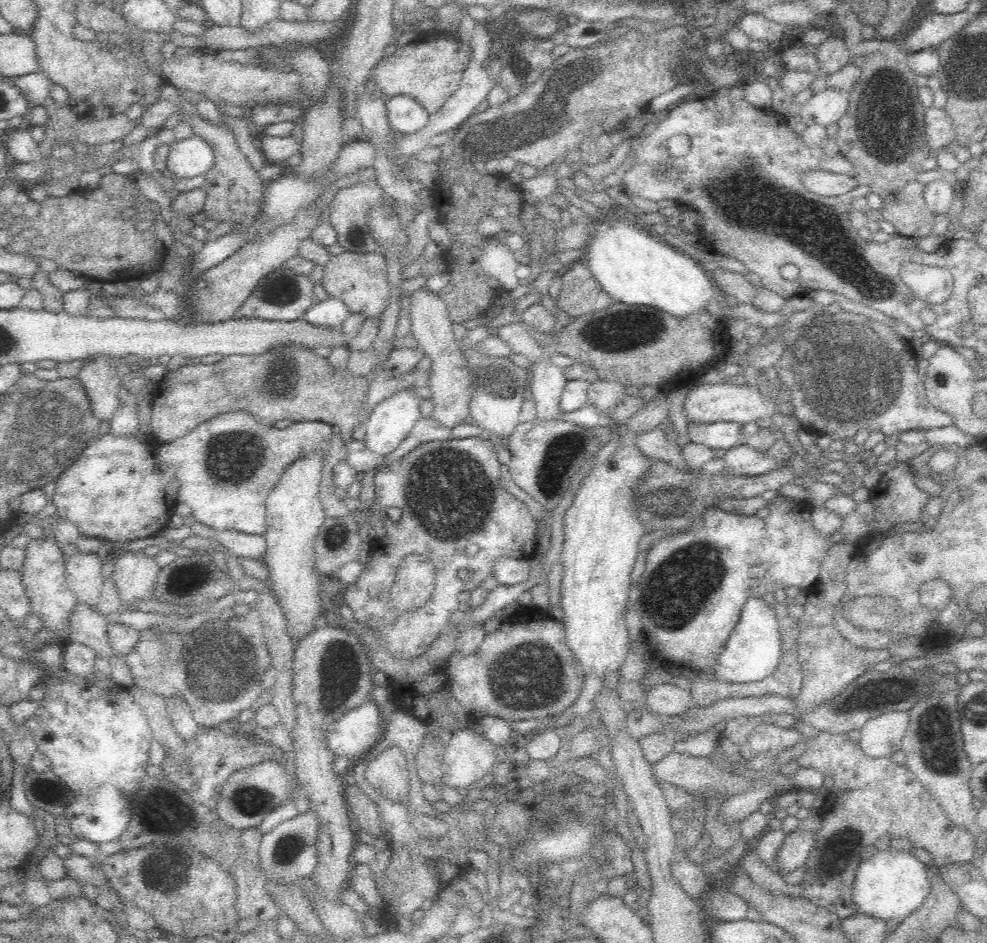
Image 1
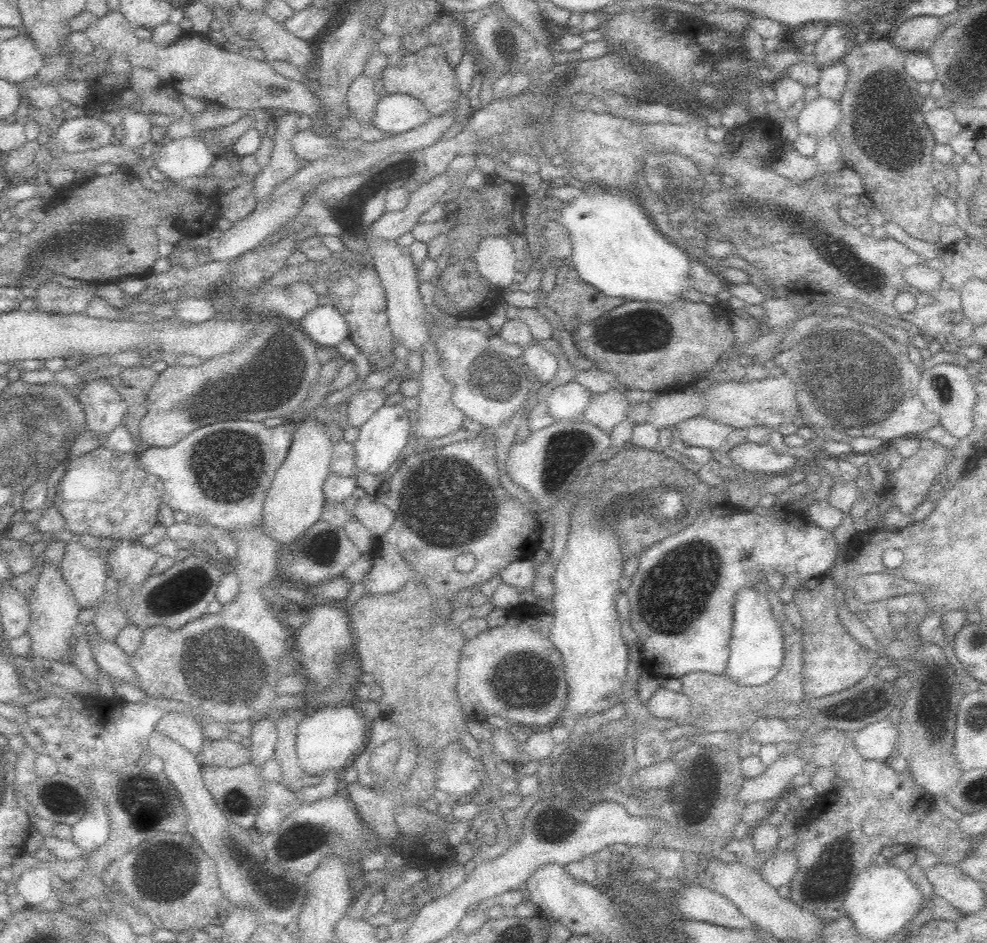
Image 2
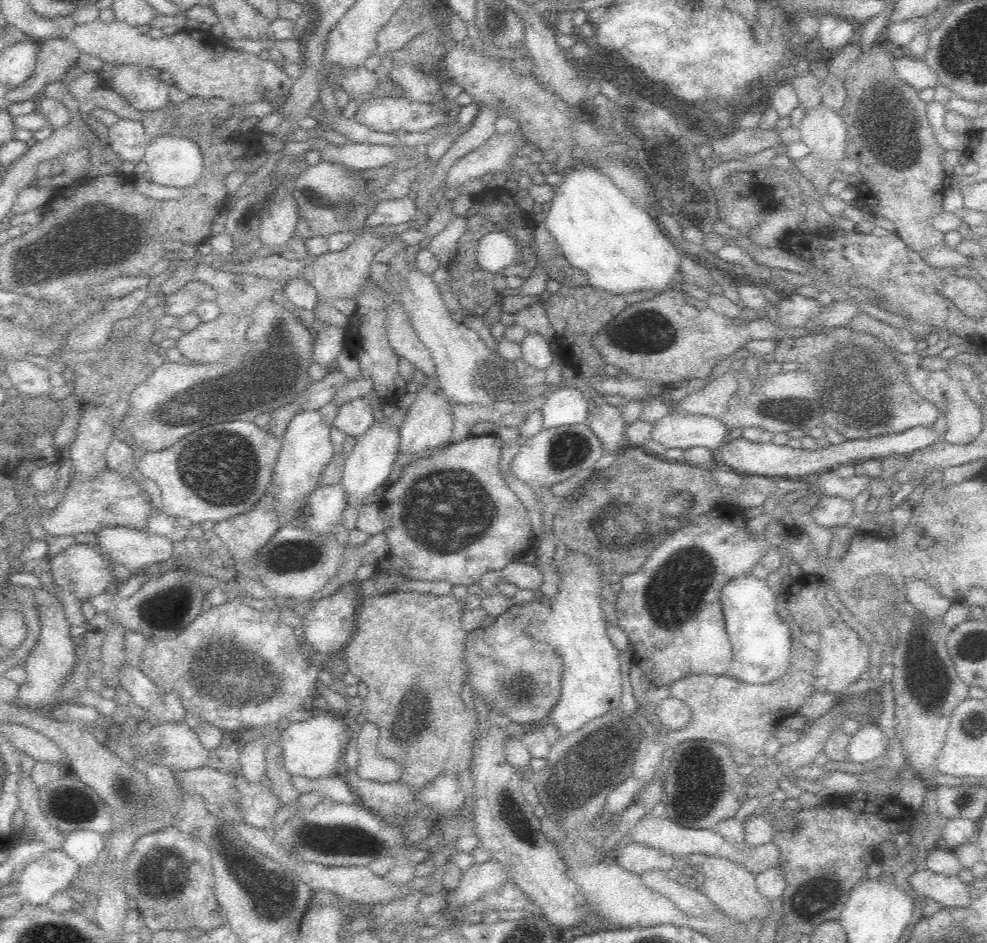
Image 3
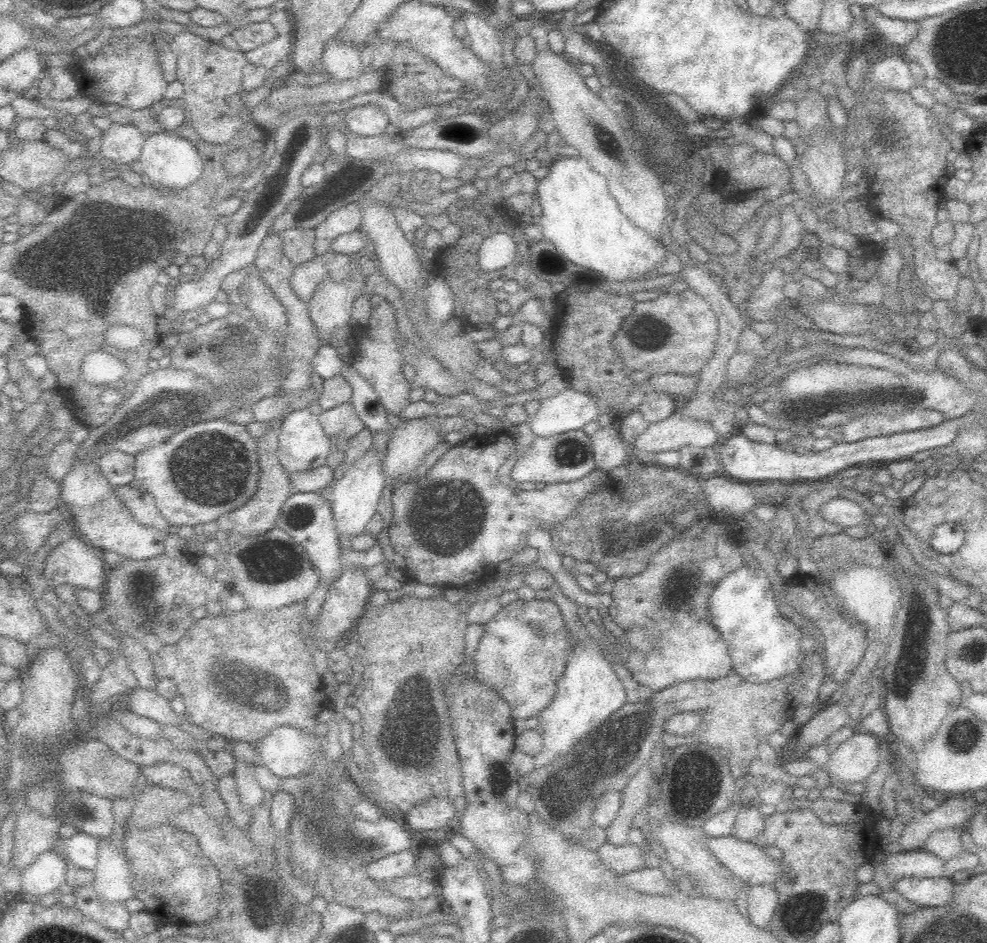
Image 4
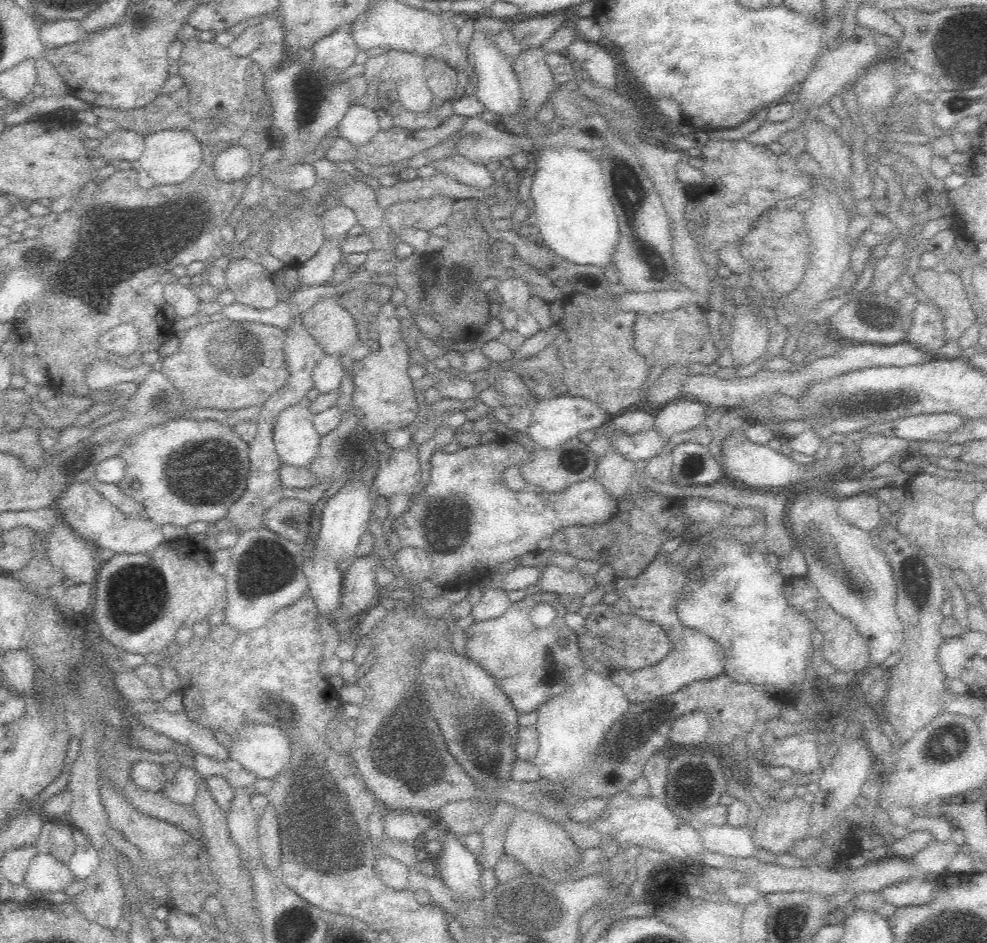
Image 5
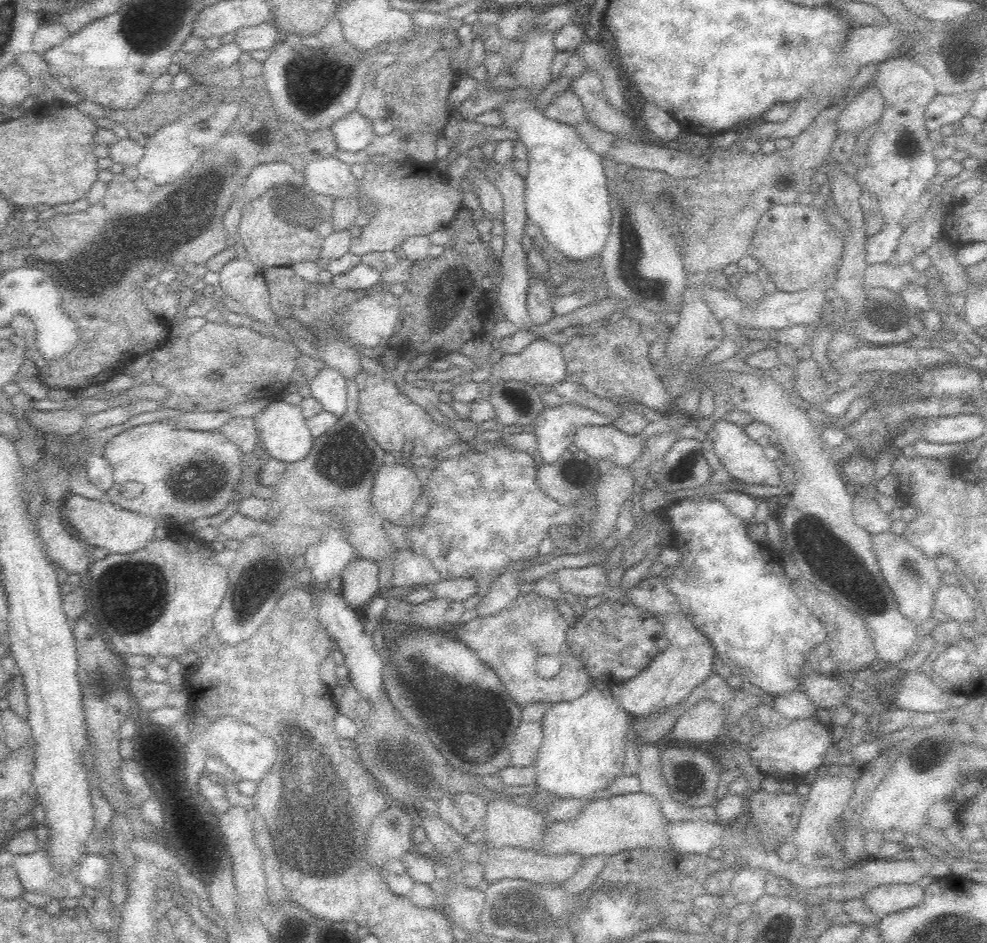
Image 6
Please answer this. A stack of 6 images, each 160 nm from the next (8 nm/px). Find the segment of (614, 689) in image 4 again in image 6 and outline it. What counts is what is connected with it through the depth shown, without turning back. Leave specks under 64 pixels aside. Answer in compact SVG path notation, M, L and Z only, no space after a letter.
M595 685L586 691L584 696L572 700L572 702L560 702L554 704L543 717L543 737L532 762L536 771L535 789L550 794L556 794L558 798L584 799L592 792L604 791L618 775L624 774L623 764L628 752L632 750L628 739L632 716L626 712L618 701L604 687Z

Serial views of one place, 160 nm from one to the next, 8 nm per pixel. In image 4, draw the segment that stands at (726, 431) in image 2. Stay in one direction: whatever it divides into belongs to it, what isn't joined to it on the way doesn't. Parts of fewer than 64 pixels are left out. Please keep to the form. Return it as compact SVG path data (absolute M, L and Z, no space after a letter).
M678 412L665 420L649 424L649 428L635 441L631 452L652 458L668 450L680 451L685 446L716 447L721 441L709 420L691 420Z

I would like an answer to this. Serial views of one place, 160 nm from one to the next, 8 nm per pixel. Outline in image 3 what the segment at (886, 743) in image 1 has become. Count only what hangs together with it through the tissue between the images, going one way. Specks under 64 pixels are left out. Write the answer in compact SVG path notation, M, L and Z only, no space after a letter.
M865 724L851 735L847 760L870 762L886 750L886 736L877 724Z

